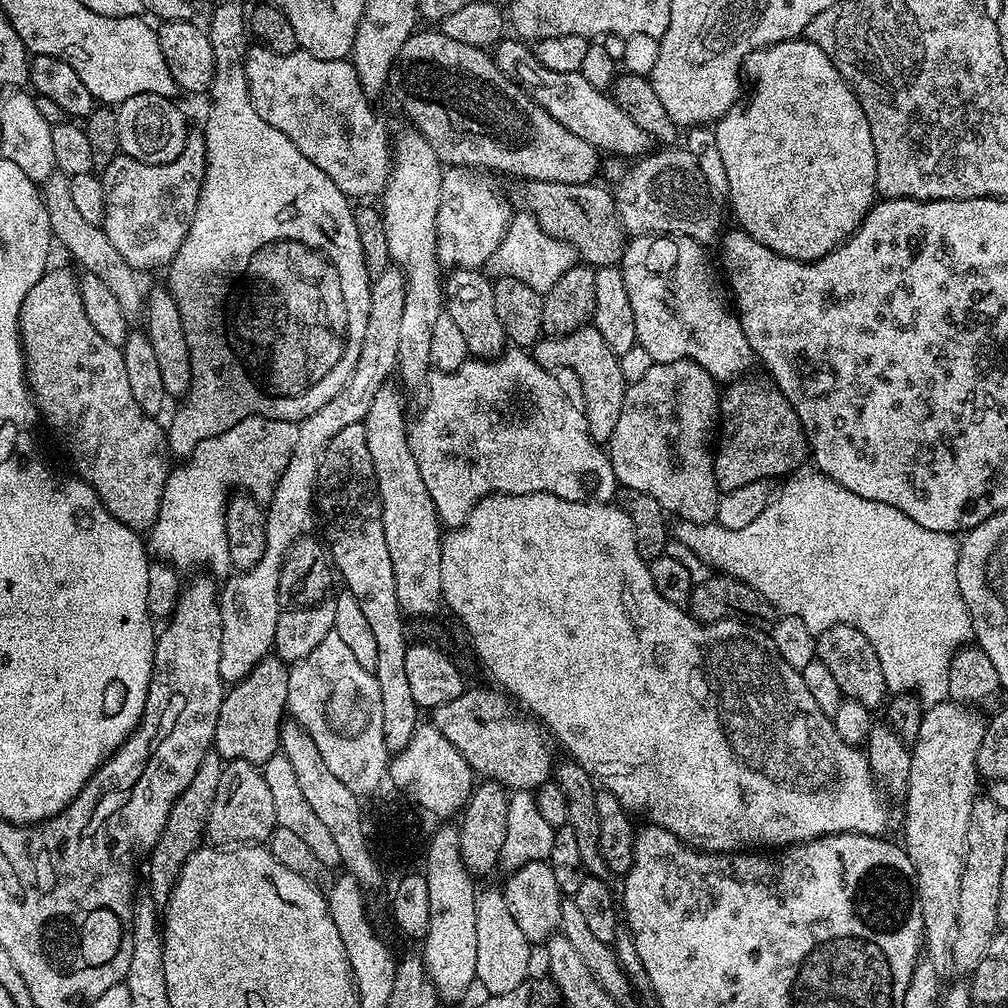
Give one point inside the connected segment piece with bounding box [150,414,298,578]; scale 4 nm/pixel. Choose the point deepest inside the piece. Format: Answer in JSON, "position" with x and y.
{"position":[190,532]}

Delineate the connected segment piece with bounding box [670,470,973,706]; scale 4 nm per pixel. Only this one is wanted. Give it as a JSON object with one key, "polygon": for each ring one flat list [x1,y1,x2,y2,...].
{"polygon":[[797,471,795,473,797,476,781,492,779,489,778,495,766,506,766,510,762,510,762,514,758,514,758,518,754,518,754,522,742,526,742,530,726,530,715,522,699,524,676,518,670,524,671,535,674,537,675,543,677,540,678,543,685,544,702,563,713,564,716,567,713,569,717,573,733,576,746,582,746,586,753,588,762,597,765,604,771,604,777,613,802,618,802,622,806,622,806,630,810,630,813,634,825,632,827,628,835,624,849,624,862,630,862,634,866,634,866,638,870,639,870,646,874,647,874,654,878,654,878,662,882,662,882,678,886,678,889,693,914,694,915,699,925,706,945,703,948,700,948,675,950,674,952,655,973,639,972,619,966,610,956,581,956,563,960,557,960,544,957,537,951,532,926,530,926,526,918,526,918,522,914,522,914,518,902,514,902,510,898,510,894,506,886,506,886,502,874,502,862,498,858,494,846,490,838,482,825,476,823,472,811,471]]}

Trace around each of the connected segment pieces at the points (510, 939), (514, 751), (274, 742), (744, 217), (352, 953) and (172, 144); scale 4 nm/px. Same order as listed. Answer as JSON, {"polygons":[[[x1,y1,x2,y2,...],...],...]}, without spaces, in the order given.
{"polygons":[[[499,891,488,892,476,901,476,925,478,926,478,966,476,967,476,979,479,987,485,988,488,996,501,996,510,994,518,985,529,979,528,967,532,964,533,945,529,944,526,934,514,922,510,910,506,910,506,902]],[[469,687,454,702,431,709,430,722,466,758,477,777,503,784,508,790,524,790,531,780,544,782,553,775,552,752,538,733,528,733,520,720,512,717,509,697,503,691]],[[269,654,246,674,237,684,224,693,222,710,218,714,218,726,214,750,225,761,245,760,263,766,270,757,280,752,280,727,288,712,289,665,275,654]],[[808,38,783,40,777,44,769,44,766,48,755,48,749,56,744,57,742,68,747,75,749,72,750,75,756,76,756,89,753,90,752,97,748,101,745,99,743,103,733,104,729,112,714,124,716,143,728,179,726,196,732,199,732,212,736,215,737,222,740,223,737,225,743,231,749,232,755,240,762,242,762,246,774,250,780,256,805,262,821,260,826,254,830,254,837,246,844,243,859,228,860,223,868,214,868,209,877,199,876,151,868,119,864,117,864,111,856,100,855,92,840,77,840,72,832,65,831,58,821,50,819,43,812,41,811,44]],[[347,874,341,875,327,889,328,909,334,918,334,926,338,926,338,934,342,934,342,946,346,946,348,961,352,963,352,976,356,979,356,988,365,1001,383,1005,388,999,388,992,394,986,394,974,397,963,392,960,392,952,388,944,376,933,372,920,368,917,368,908,364,905,366,893,356,879]],[[149,92,134,94,120,103,115,109,115,114,118,122,118,148,127,159,140,160,144,164,165,164,178,158,178,154,182,154,184,144,188,140,190,125,184,121,179,106,172,101,172,98,150,94]]]}

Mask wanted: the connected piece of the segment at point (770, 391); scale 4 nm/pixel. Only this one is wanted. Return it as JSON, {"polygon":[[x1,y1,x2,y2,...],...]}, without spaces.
{"polygon":[[732,382,729,383,727,385,728,389,723,389,721,398,720,398,720,410,718,413,718,443,715,445,714,448,714,467,716,469,716,487,717,489,723,490,724,492,729,492,730,490,734,490,735,488,737,488,738,486,746,486,746,482,754,482,755,480,763,480,765,478,773,478,772,476,776,476,779,474,779,472,784,472,787,470,787,468,792,468,795,469,797,466,800,465,796,465,795,464,800,464,803,462,803,460,806,460,806,441,804,438,804,430,803,428,801,428,800,426,800,419,796,417,796,412,795,410,792,409,792,407,790,406,790,402,788,401,787,398,784,397,783,394,781,394,779,388,775,387,775,386,767,386,768,388,763,388,762,385,760,384,744,384,745,382]]}

